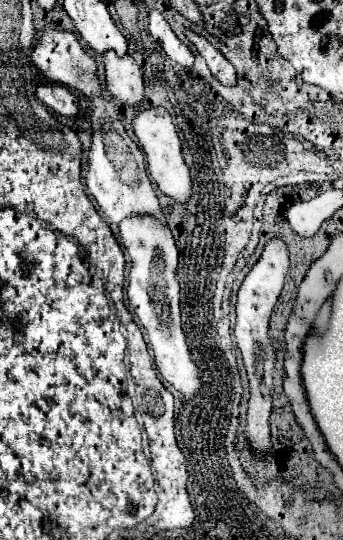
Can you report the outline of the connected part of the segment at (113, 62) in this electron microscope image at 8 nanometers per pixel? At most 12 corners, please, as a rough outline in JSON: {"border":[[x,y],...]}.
{"border":[[102,55],[106,89],[128,105],[144,97],[142,71],[130,55]]}

